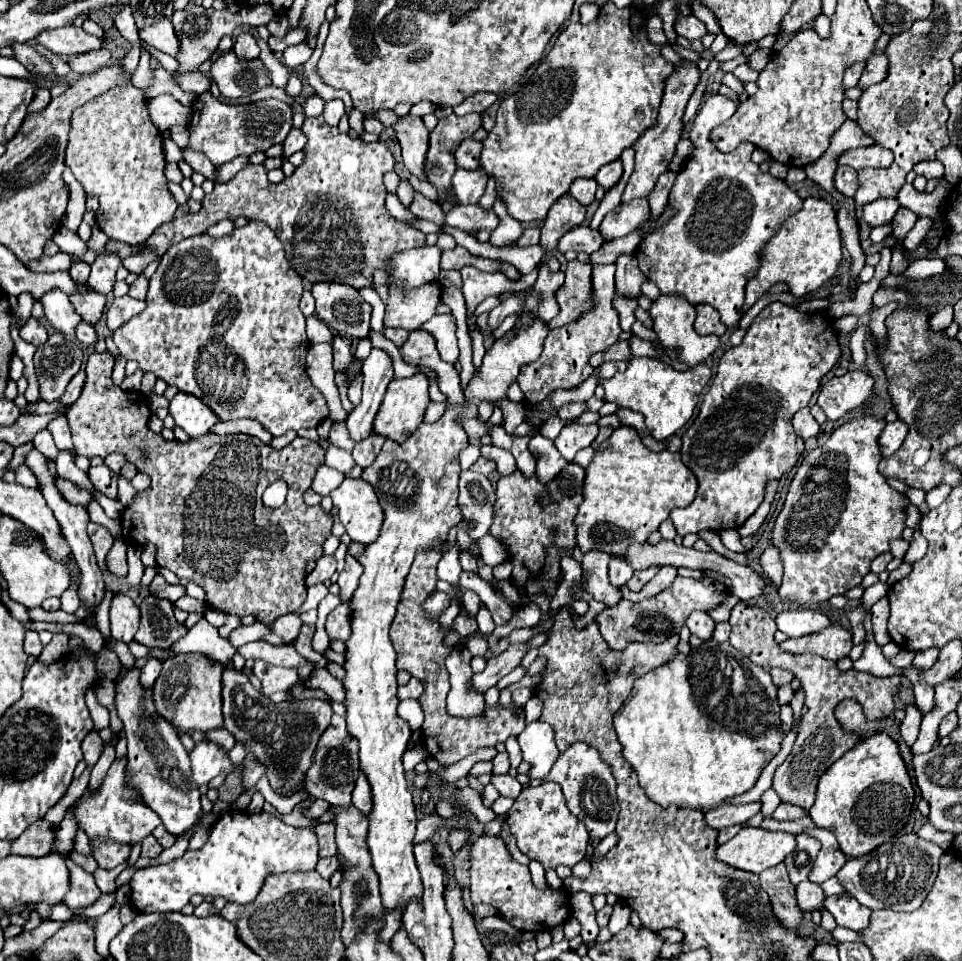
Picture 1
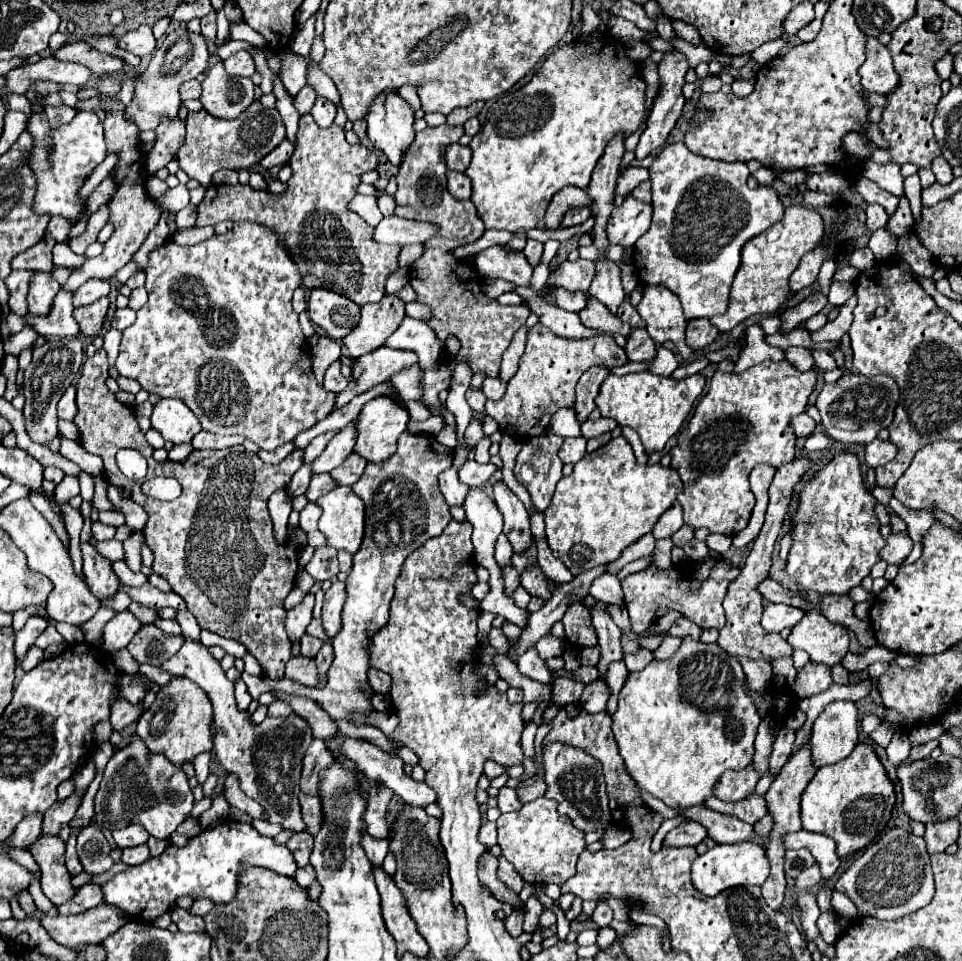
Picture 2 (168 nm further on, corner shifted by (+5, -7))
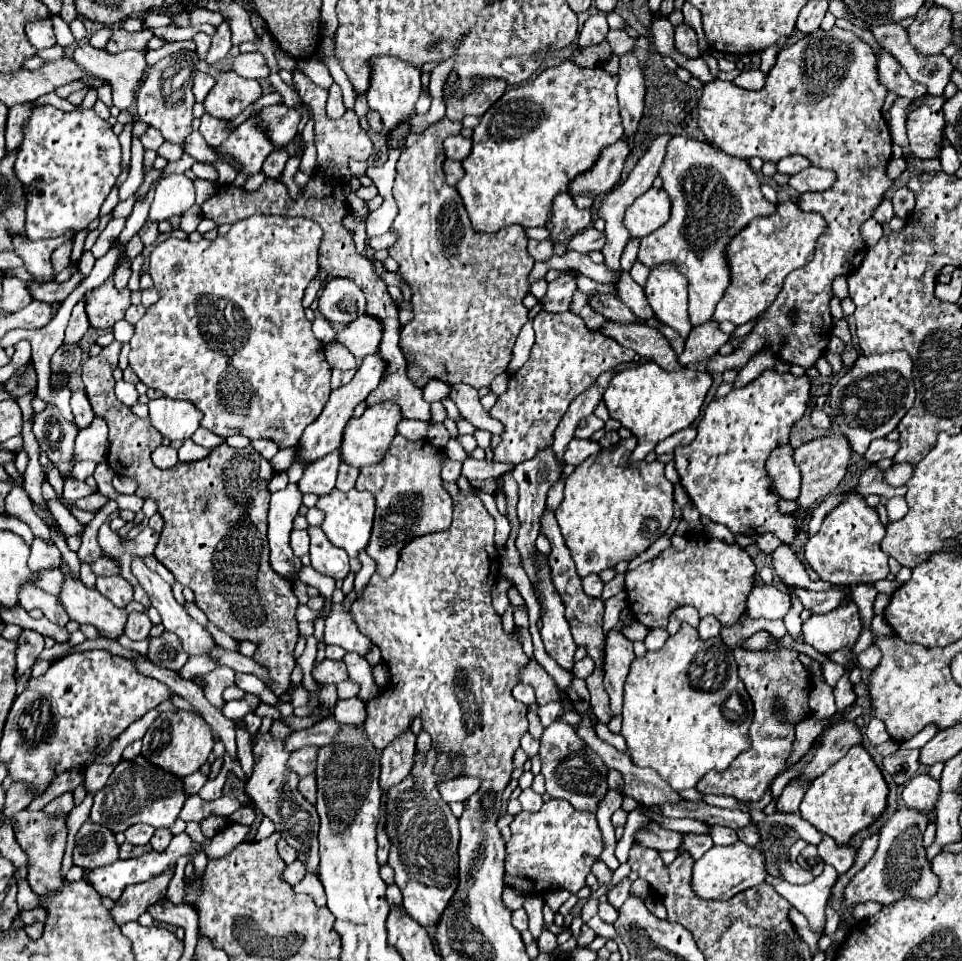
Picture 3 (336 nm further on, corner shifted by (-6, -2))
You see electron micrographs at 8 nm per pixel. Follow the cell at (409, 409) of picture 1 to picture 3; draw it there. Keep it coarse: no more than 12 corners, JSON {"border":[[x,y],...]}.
{"border":[[374,404],[346,424],[342,460],[356,468],[380,462],[402,410]]}

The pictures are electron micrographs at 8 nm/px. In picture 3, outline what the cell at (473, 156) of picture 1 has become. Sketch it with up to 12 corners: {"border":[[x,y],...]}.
{"border":[[446,138],[444,152],[450,160],[464,160],[472,140]]}

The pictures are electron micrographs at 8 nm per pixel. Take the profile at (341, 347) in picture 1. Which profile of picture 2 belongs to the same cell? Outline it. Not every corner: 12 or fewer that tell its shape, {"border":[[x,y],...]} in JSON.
{"border":[[335,361],[323,377],[323,389],[341,393],[347,379],[341,361]]}

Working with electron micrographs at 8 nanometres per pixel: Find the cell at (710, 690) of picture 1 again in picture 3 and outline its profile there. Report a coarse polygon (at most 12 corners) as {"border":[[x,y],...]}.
{"border":[[682,624],[624,684],[630,758],[674,790],[750,748],[732,650]]}

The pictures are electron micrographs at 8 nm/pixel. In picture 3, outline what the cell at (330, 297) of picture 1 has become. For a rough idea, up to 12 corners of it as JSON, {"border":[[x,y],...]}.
{"border":[[328,280],[318,302],[322,316],[346,326],[366,312],[354,282]]}

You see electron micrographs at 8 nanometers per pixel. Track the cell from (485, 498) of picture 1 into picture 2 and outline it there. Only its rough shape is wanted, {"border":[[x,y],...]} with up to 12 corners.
{"border":[[455,467],[439,475],[447,505],[463,505],[469,487],[459,481]]}

